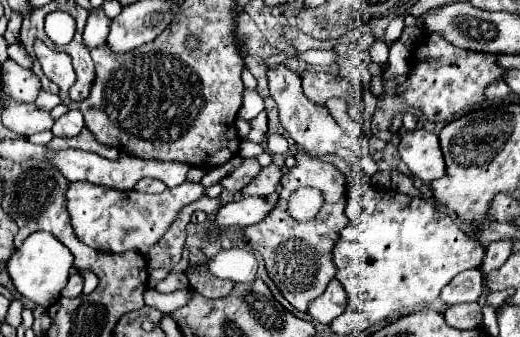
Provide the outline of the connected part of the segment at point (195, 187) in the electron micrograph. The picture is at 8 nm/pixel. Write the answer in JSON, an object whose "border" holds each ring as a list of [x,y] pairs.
{"border":[[[71,182],[67,188],[67,212],[71,218],[71,226],[75,236],[95,248],[95,250],[135,250],[145,254],[153,244],[161,240],[169,224],[177,218],[177,212],[199,200],[205,188],[195,182],[183,182],[181,186],[167,188],[161,194],[145,194],[137,190],[113,190],[105,186],[95,186],[89,182]]]}

